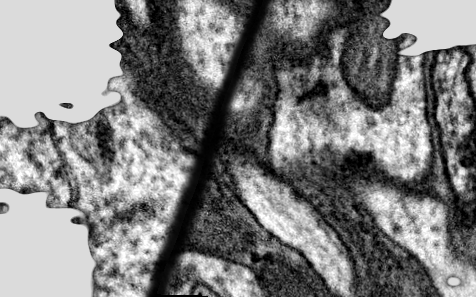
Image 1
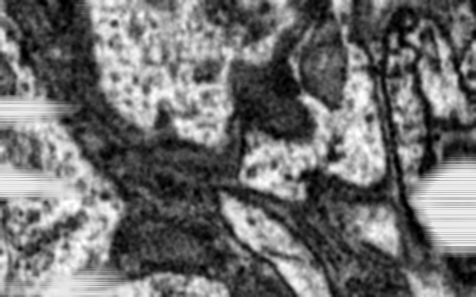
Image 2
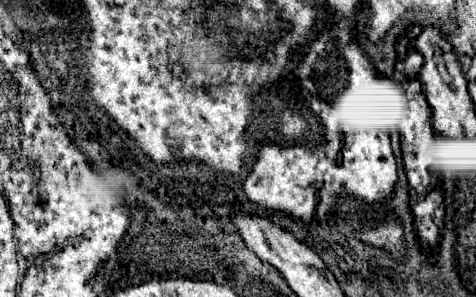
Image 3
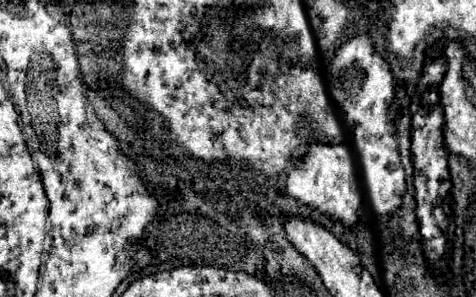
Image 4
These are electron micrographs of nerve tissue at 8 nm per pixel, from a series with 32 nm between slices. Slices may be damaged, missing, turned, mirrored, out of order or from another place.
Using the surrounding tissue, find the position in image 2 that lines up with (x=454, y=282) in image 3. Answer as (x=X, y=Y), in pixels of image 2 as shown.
(x=445, y=275)

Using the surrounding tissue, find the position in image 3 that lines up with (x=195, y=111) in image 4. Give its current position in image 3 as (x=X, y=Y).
(x=152, y=124)

